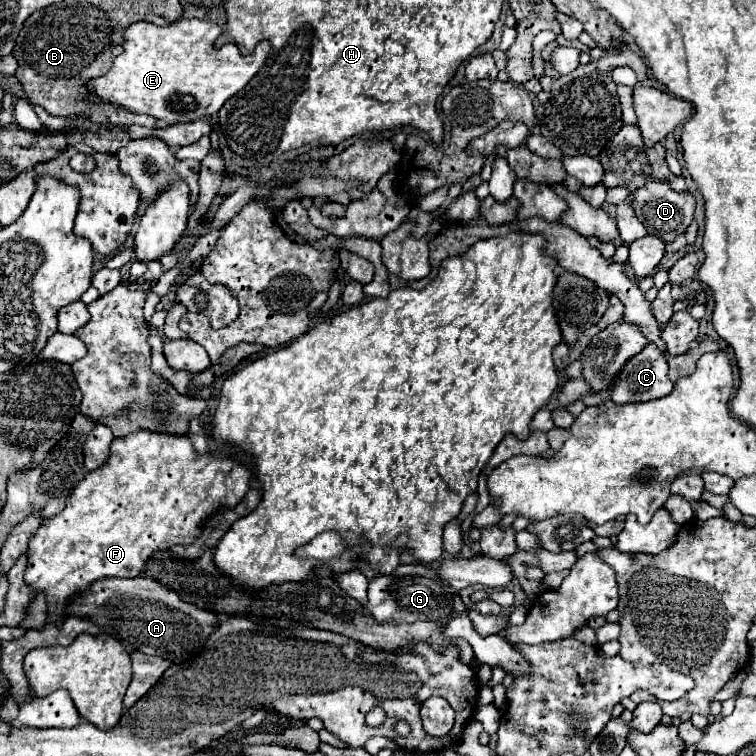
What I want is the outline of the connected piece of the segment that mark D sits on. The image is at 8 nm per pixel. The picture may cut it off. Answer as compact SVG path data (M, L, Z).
M651 181L633 193L633 207L635 207L637 219L641 219L647 233L669 243L677 235L683 235L687 231L687 227L691 225L693 213L695 213L695 197L687 191L683 191L683 193L673 191L667 181Z

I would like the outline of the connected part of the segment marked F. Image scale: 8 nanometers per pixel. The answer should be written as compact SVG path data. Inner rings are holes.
M137 431L137 433L129 433L121 439L113 439L111 447L109 447L109 459L97 469L91 471L83 477L83 481L77 483L77 487L73 489L65 509L53 517L43 519L43 523L39 525L39 529L33 533L33 537L29 539L29 547L27 547L27 569L25 569L25 583L29 585L29 589L33 591L33 595L37 593L45 593L47 599L47 623L63 623L65 621L65 607L71 603L69 599L73 599L73 595L79 595L83 591L87 591L91 587L93 581L97 579L107 579L107 577L139 577L145 571L145 563L157 553L157 551L167 551L173 545L189 545L193 543L201 533L205 523L209 521L207 517L227 509L227 507L235 507L237 503L241 503L241 499L245 497L247 489L249 489L249 479L251 473L247 471L247 467L243 467L239 461L229 459L229 457L211 457L211 455L197 455L191 439L187 435L179 437L179 435L161 435L161 433L153 433L153 431Z

